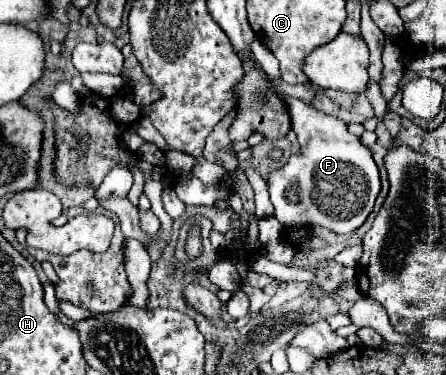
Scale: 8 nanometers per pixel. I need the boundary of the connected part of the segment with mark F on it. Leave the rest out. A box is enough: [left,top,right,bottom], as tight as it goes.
[266,93,380,235]

